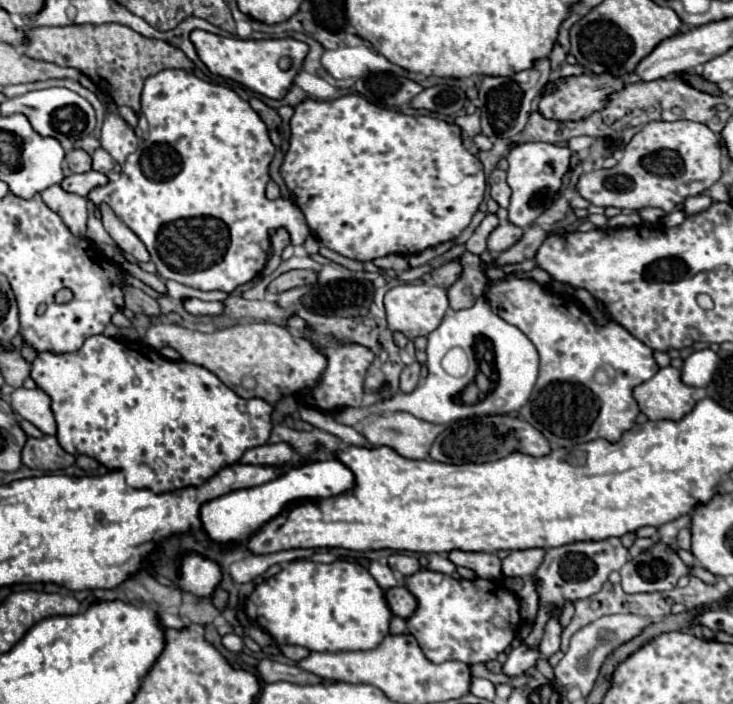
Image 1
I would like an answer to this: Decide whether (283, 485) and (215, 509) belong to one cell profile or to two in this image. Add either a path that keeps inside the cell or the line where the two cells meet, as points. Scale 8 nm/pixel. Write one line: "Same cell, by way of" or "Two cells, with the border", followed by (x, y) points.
Same cell, by way of (261, 515), (221, 516)

